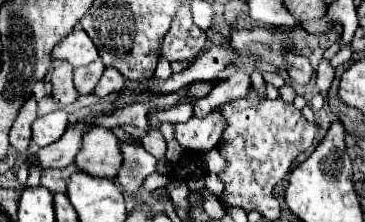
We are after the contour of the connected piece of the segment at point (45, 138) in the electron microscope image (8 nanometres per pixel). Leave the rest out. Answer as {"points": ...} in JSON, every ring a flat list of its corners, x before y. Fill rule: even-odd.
{"points":[[64,109,52,111,44,117,38,117,32,125,32,141,38,147,46,147,54,141,58,141,68,127,68,113]]}

